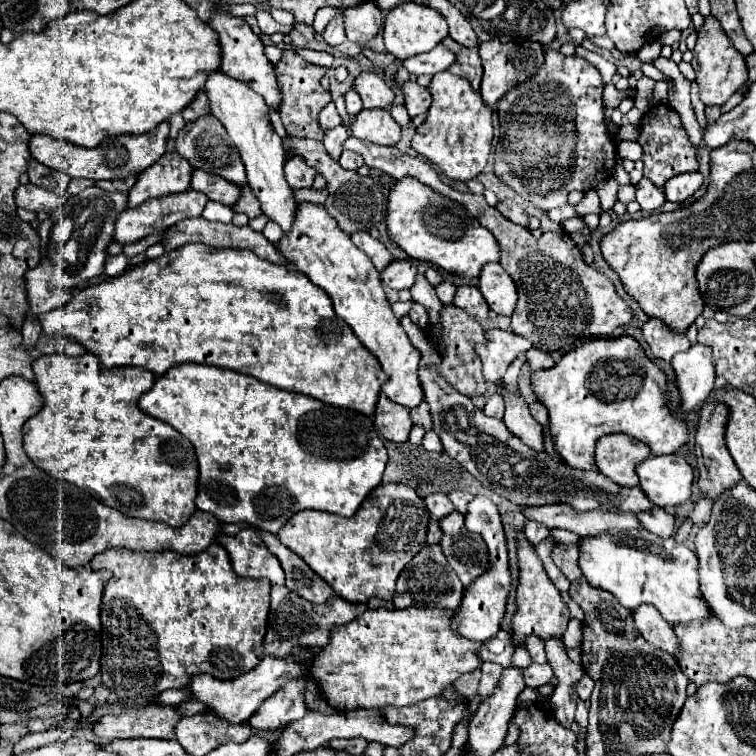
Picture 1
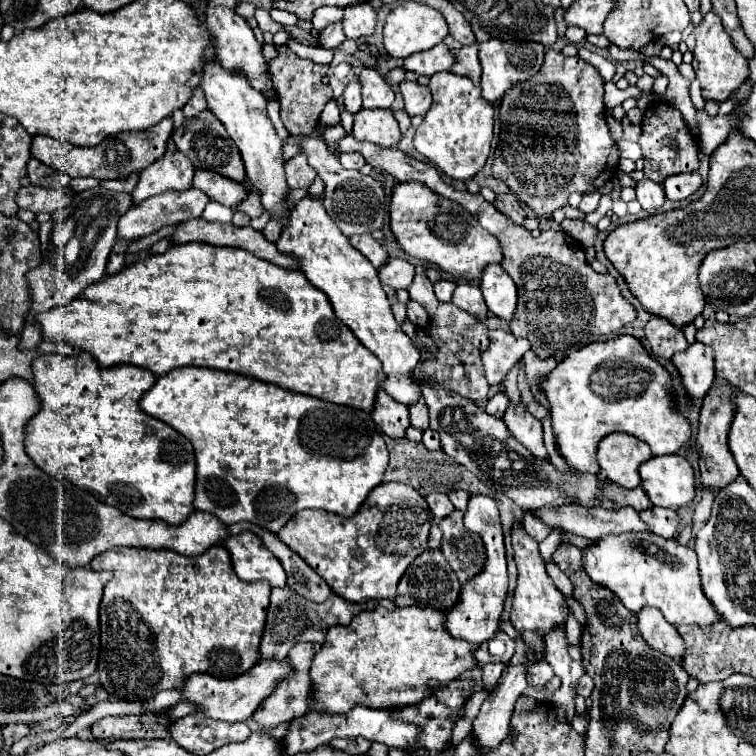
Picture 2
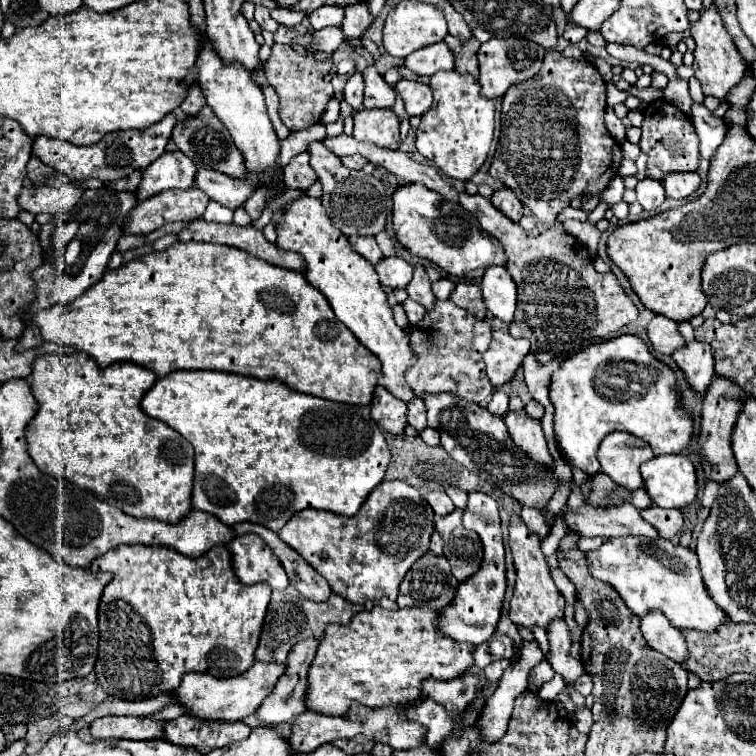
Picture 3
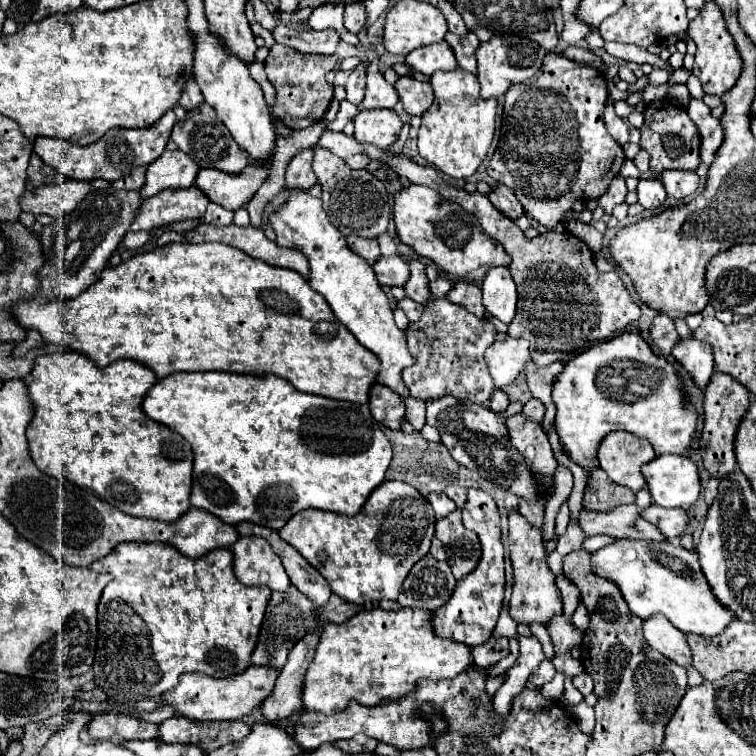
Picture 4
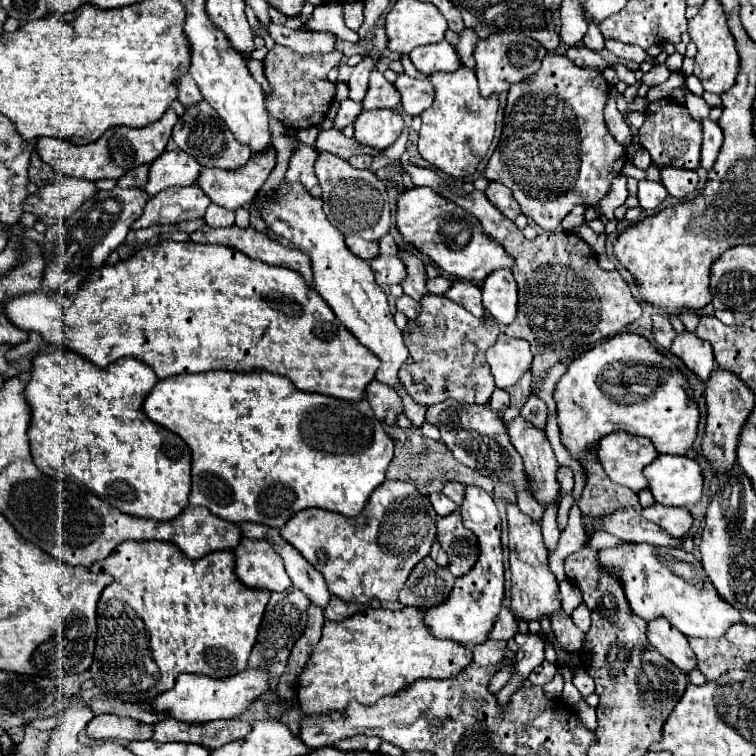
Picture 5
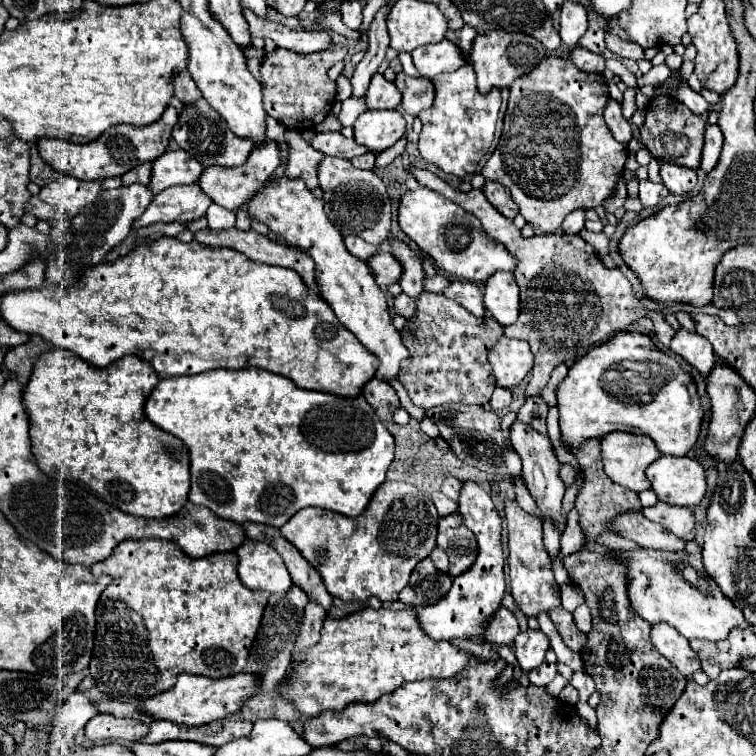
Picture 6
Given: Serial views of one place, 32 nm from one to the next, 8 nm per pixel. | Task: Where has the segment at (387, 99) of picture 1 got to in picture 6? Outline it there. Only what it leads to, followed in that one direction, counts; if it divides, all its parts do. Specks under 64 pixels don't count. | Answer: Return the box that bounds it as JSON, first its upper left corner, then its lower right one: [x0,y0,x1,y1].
[366,72,402,110]

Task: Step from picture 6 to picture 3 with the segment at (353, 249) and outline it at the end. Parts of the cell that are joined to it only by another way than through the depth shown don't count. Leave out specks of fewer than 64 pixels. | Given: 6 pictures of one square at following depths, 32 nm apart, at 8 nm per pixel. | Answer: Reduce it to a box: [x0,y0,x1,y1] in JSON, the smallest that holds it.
[348,236,384,266]

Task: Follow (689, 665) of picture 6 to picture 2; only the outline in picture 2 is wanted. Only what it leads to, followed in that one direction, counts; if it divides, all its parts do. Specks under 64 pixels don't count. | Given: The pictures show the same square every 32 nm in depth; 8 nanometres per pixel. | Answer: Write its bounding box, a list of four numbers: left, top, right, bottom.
[636,608,682,660]

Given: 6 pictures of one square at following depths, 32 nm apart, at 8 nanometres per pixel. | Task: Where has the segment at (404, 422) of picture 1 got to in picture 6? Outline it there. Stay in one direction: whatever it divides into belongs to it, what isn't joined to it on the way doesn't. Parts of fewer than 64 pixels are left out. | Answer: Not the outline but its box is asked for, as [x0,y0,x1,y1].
[362,378,400,422]

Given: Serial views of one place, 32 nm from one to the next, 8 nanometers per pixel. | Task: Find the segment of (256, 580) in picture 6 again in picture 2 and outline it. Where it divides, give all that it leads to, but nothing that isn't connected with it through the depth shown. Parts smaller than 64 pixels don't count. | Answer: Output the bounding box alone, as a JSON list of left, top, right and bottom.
[224,532,286,586]

